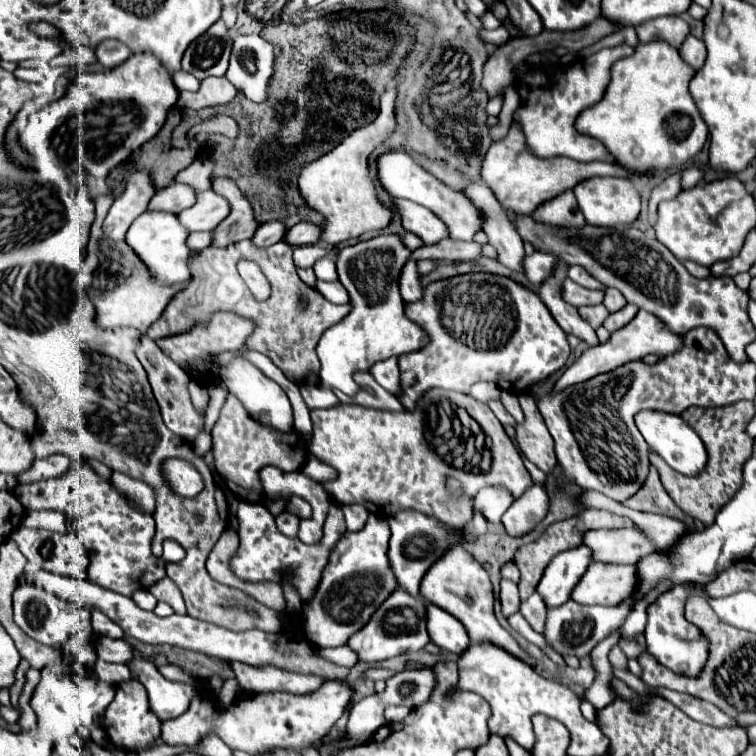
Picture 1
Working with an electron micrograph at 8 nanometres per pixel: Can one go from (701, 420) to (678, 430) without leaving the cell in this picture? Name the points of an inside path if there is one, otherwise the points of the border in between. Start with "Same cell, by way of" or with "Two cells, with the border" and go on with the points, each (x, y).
Two cells, with the border (651, 453), (661, 456), (670, 468), (684, 476), (697, 476), (706, 468), (709, 454), (704, 441), (694, 430), (694, 427), (690, 426), (680, 415)

